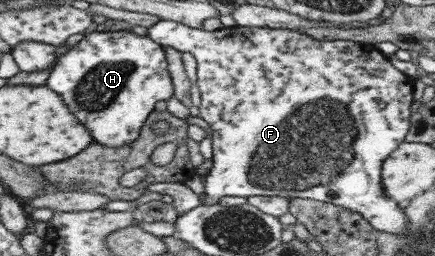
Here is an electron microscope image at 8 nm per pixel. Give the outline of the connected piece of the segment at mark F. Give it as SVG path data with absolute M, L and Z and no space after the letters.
M159 20L148 28L147 34L157 43L174 47L179 51L187 51L197 61L197 85L201 93L199 116L210 125L213 154L212 168L202 178L204 183L202 204L215 205L221 197L234 196L249 198L253 196L301 198L317 202L332 203L345 209L361 214L377 231L384 231L396 236L402 236L407 229L406 217L397 203L385 196L381 188L381 165L384 160L396 150L407 135L410 127L410 111L413 97L411 86L414 80L391 66L387 55L379 52L374 45L347 40L317 41L308 35L295 30L285 30L268 27L223 27L220 30L205 31L193 28L178 21Z

